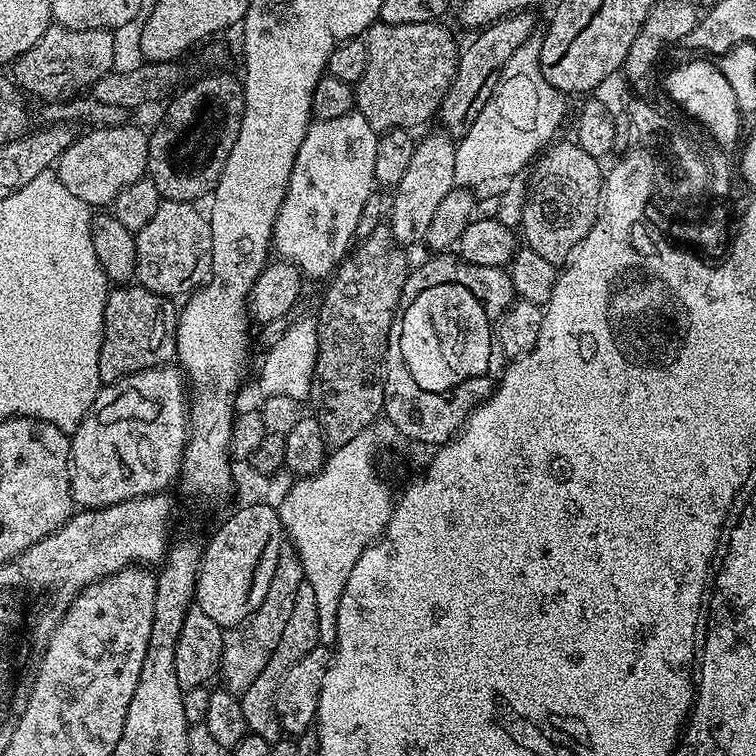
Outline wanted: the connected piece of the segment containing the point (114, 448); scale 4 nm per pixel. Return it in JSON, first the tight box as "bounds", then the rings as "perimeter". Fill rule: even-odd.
{"bounds":[71,366,190,510],"perimeter":[[[161,366],[142,370],[138,374],[130,374],[126,378],[114,381],[113,384],[104,384],[96,396],[92,409],[88,411],[76,428],[71,433],[72,442],[72,498],[81,509],[91,510],[93,508],[109,508],[111,504],[117,504],[123,500],[137,500],[139,496],[154,496],[165,491],[168,483],[175,481],[180,474],[180,465],[184,459],[184,447],[188,445],[188,434],[190,431],[190,392],[186,387],[186,377],[179,367]]]}

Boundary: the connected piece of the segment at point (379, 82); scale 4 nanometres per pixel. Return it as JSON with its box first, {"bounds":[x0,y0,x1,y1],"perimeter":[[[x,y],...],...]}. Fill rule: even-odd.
{"bounds":[354,22,462,134],"perimeter":[[[377,22],[368,29],[366,74],[354,86],[355,111],[363,114],[377,134],[392,128],[415,129],[415,124],[424,124],[439,113],[440,103],[454,82],[462,51],[461,45],[456,45],[455,38],[442,25],[440,22]]]}

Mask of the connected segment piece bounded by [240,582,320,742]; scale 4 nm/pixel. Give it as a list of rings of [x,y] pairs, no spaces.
[[[305,582],[302,586],[298,586],[298,598],[294,598],[294,610],[290,613],[290,622],[286,622],[286,630],[282,630],[282,642],[278,642],[278,650],[270,654],[270,662],[266,662],[262,674],[258,674],[256,681],[250,685],[250,690],[246,690],[240,697],[242,714],[246,714],[246,726],[251,735],[266,738],[270,742],[281,739],[282,729],[276,712],[278,686],[286,670],[290,670],[290,666],[294,666],[298,658],[302,658],[307,652],[317,648],[319,644],[318,606],[314,602],[313,588]]]

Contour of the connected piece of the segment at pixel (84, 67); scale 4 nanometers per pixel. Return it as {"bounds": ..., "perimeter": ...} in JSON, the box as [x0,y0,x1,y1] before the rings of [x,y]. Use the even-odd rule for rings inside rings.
{"bounds":[10,23,116,102],"perimeter":[[[53,23],[46,34],[42,34],[42,38],[26,50],[26,54],[14,61],[10,68],[11,75],[29,97],[37,96],[40,102],[66,101],[91,89],[93,84],[113,71],[116,40],[112,36],[115,35],[106,28],[70,30]]]}

